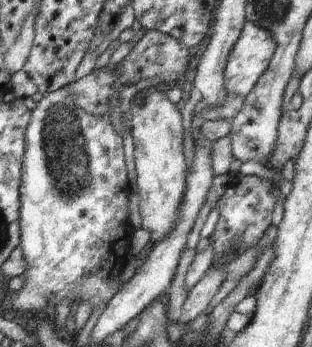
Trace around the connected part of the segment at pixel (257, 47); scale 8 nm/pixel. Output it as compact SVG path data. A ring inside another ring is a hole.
M247 21L224 66L226 94L246 97L262 72L268 68L268 60L272 58L274 50L276 42L272 34L252 21Z

